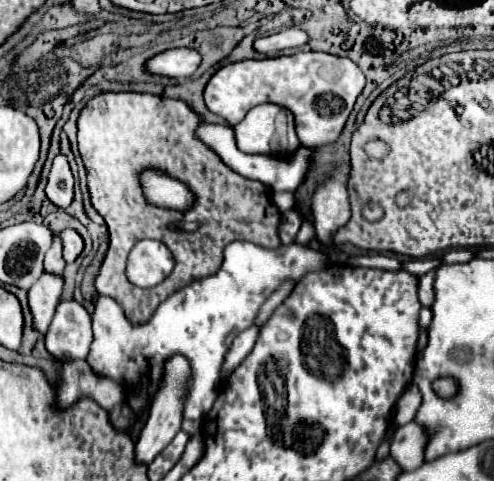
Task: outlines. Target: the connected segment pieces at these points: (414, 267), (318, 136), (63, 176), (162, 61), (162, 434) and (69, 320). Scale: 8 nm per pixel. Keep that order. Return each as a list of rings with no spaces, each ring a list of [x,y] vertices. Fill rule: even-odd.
[[[435,257],[435,259],[413,259],[413,261],[407,261],[407,263],[405,263],[405,269],[407,269],[409,273],[421,277],[421,275],[425,275],[425,273],[437,269],[441,263],[443,263],[443,261],[441,261],[439,257]]]
[[[307,51],[275,59],[239,61],[221,67],[205,87],[205,103],[211,113],[223,117],[231,127],[255,105],[281,105],[295,115],[299,141],[309,147],[319,147],[333,143],[339,137],[363,87],[365,75],[349,57]]]
[[[57,155],[53,159],[53,167],[51,167],[45,191],[47,191],[49,201],[55,203],[57,207],[65,209],[71,205],[71,201],[73,201],[73,173],[69,169],[65,155]]]
[[[169,49],[149,59],[147,69],[165,77],[191,77],[199,63],[201,57],[193,49]]]
[[[177,355],[169,359],[165,367],[165,379],[161,383],[161,389],[157,391],[157,397],[153,399],[153,405],[149,409],[149,421],[145,421],[145,429],[141,429],[141,437],[135,443],[135,463],[137,465],[149,465],[175,437],[175,433],[181,429],[181,409],[183,409],[183,395],[185,395],[185,383],[189,377],[189,363],[185,357]]]
[[[61,301],[45,335],[47,351],[59,359],[85,359],[93,333],[91,315],[77,301]]]

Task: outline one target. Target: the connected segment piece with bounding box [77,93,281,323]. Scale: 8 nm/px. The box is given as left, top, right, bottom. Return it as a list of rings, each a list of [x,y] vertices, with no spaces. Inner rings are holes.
[[[99,93],[85,103],[77,119],[79,153],[87,169],[91,203],[109,227],[109,251],[95,279],[95,287],[101,295],[109,295],[111,299],[115,299],[123,307],[125,317],[131,323],[145,323],[153,315],[157,305],[163,299],[167,299],[171,293],[189,285],[193,279],[213,275],[221,265],[225,245],[229,245],[231,241],[253,241],[261,247],[271,247],[271,249],[279,247],[277,223],[281,221],[281,213],[279,209],[275,209],[275,205],[271,205],[267,195],[269,191],[259,181],[251,181],[233,173],[213,151],[209,151],[201,141],[197,141],[193,137],[193,131],[199,121],[201,117],[195,111],[191,111],[187,103],[179,99],[151,95],[151,93]],[[145,167],[157,167],[169,173],[171,177],[181,179],[197,195],[195,207],[187,213],[149,207],[141,195],[139,181],[137,181],[137,173]],[[181,221],[197,221],[199,227],[195,231],[185,231],[179,227]],[[135,239],[159,239],[167,245],[167,249],[173,253],[175,259],[171,283],[159,283],[159,287],[153,289],[137,289],[127,281],[125,261],[131,247],[135,245]]]

